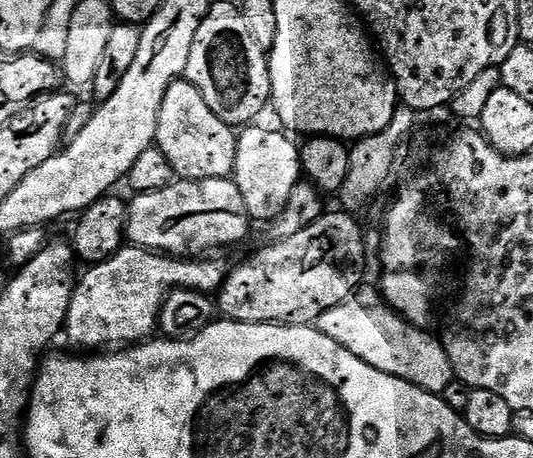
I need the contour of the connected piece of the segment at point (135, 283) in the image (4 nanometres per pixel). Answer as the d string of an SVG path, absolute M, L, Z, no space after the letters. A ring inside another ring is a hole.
M131 244L125 245L122 249L118 251L112 258L106 259L104 262L97 262L95 264L89 265L88 270L79 275L76 290L72 293L72 299L70 300L70 308L68 309L68 315L64 321L63 333L68 334L68 338L76 346L81 346L81 351L84 352L100 352L105 348L120 348L125 344L139 344L145 340L151 339L153 335L157 333L158 330L158 319L160 316L160 309L164 303L165 298L167 298L168 293L172 290L203 290L205 292L216 292L219 291L220 285L224 283L224 275L226 273L226 266L223 266L220 262L215 262L215 257L212 256L200 256L193 260L191 257L184 256L169 256L166 254L159 253L154 250L143 250L141 246L133 246Z

